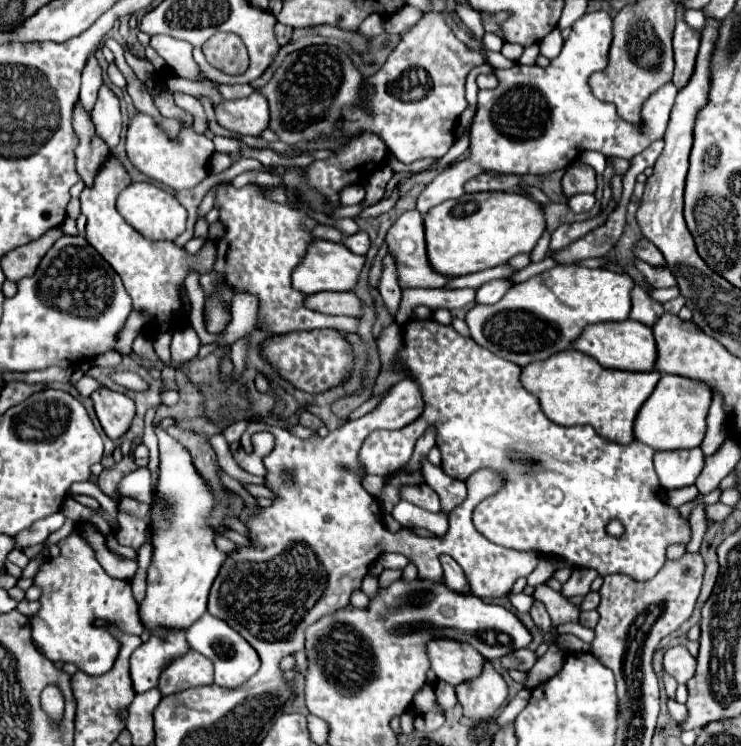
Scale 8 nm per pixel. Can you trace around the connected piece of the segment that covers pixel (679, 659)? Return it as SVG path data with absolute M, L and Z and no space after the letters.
M678 645L678 647L670 647L664 653L662 659L662 667L668 675L672 675L678 683L686 683L694 671L696 671L696 659L688 653L686 647Z

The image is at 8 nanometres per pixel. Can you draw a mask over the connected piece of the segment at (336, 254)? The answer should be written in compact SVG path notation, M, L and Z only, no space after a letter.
M314 241L306 249L306 255L302 257L302 261L292 271L292 287L306 295L312 295L318 291L352 291L362 267L364 267L364 257L354 255L342 243Z

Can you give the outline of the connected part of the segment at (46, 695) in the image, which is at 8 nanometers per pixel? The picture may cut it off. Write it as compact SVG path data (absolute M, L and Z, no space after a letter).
M48 685L48 687L42 691L40 705L42 705L42 711L44 711L54 723L60 723L60 721L62 721L62 715L64 715L64 697L62 697L62 693L60 693L58 687Z

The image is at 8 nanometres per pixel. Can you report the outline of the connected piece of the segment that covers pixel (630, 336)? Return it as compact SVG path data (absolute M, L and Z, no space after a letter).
M626 319L620 323L594 323L588 325L574 341L572 347L580 353L594 357L606 369L626 369L626 371L652 371L656 359L656 343L650 327L642 327L642 323Z

